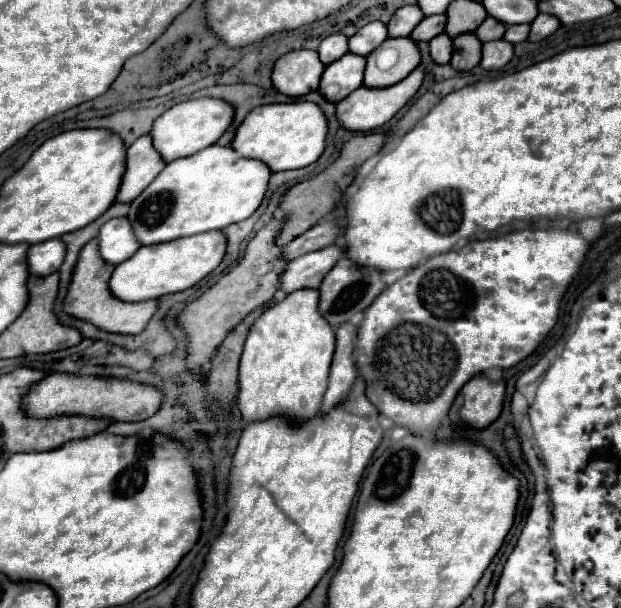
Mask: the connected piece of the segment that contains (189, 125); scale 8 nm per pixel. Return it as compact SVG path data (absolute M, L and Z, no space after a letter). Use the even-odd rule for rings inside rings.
M202 97L202 99L190 99L184 103L178 103L178 105L170 107L166 113L162 113L152 123L150 135L152 135L154 149L162 155L164 163L170 163L170 161L182 159L182 157L190 157L190 155L214 145L220 139L220 135L228 129L228 125L232 123L232 117L234 117L234 109L220 99Z

